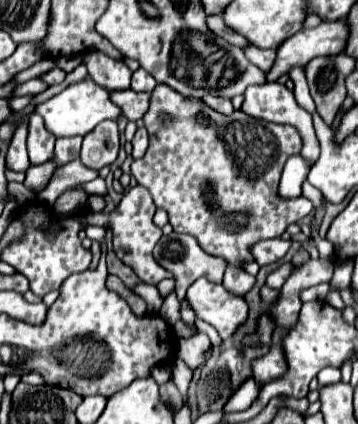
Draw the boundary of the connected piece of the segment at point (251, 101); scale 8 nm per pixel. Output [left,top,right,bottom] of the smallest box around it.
[242,82,320,162]

